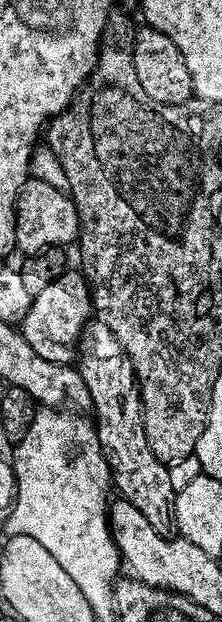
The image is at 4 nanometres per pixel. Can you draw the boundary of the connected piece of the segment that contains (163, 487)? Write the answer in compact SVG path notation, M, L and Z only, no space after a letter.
M100 321L85 324L85 332L79 344L79 370L87 385L87 393L91 393L91 415L97 418L95 426L99 445L105 454L116 494L135 505L135 509L147 517L151 529L166 537L172 536L175 531L175 486L169 476L170 468L161 463L147 445L141 416L141 389L137 385L137 375L133 372L133 362L107 324Z

